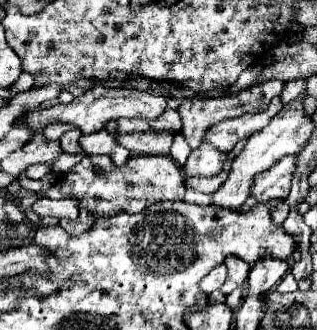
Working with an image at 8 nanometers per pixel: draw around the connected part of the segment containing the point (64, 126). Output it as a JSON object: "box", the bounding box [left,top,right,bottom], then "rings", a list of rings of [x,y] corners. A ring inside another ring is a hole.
{"box":[43,121,75,141],"rings":[[[57,121],[57,123],[47,125],[47,127],[45,127],[45,131],[43,131],[43,135],[45,135],[47,139],[51,139],[51,141],[53,141],[53,139],[59,139],[59,137],[61,137],[65,131],[69,131],[69,129],[75,129],[75,127],[73,127],[73,125],[69,125],[69,123],[59,123],[59,121]]]}

